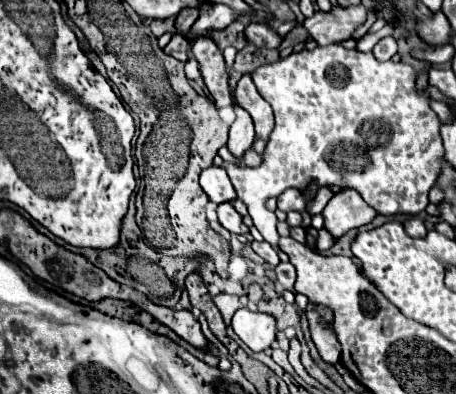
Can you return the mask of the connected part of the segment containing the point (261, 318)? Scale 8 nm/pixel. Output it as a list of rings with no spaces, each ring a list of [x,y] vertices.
[[[241,308],[233,314],[233,330],[235,334],[253,350],[263,352],[271,348],[275,342],[275,316],[265,312],[251,312],[247,308]]]

